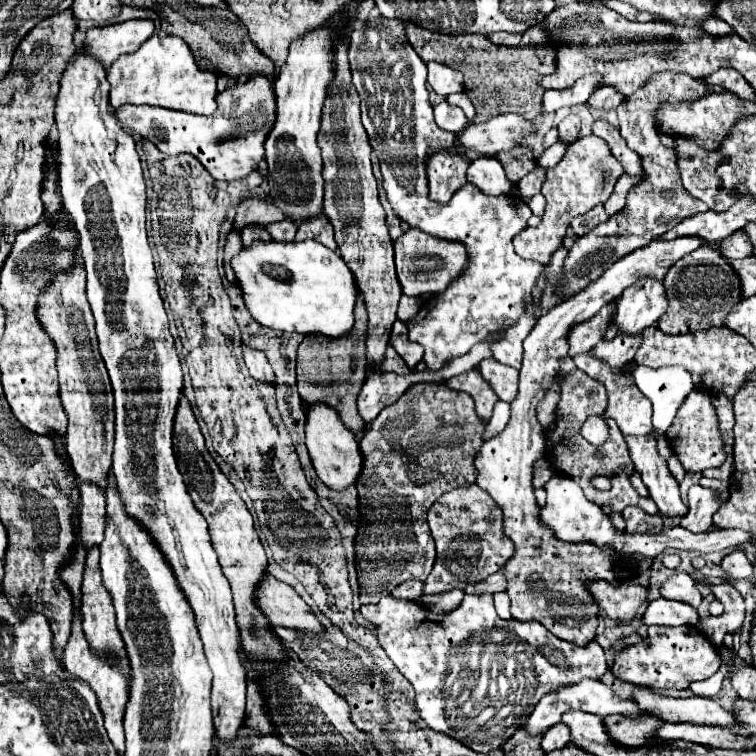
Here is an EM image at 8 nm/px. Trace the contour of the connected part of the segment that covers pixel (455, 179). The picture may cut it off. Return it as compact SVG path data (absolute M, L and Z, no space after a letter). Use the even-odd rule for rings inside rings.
M432 155L426 163L426 175L428 175L428 195L430 199L438 201L440 205L446 205L454 191L464 183L464 165L458 159L444 157L444 155Z

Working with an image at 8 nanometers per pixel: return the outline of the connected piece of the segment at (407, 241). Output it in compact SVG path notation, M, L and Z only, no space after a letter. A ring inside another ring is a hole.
M408 229L402 237L396 239L396 273L402 285L402 291L412 297L420 297L422 293L442 293L446 287L466 269L470 257L466 253L466 245L460 241L448 241L434 235L428 235L420 229Z

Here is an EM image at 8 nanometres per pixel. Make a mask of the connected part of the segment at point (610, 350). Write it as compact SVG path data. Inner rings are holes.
M618 333L614 339L602 339L590 353L600 361L604 361L606 365L618 369L634 359L640 341L642 341L640 335L634 335L634 339L630 339L630 335Z

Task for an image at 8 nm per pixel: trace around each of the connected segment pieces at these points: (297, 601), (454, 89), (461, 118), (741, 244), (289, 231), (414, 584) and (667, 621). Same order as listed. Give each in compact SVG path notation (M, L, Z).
M268 575L258 587L258 607L266 611L272 625L282 625L286 629L320 635L324 631L322 623L304 603L304 599L286 583Z
M430 61L428 63L428 83L438 95L450 95L462 91L462 73L454 71L442 63Z
M442 101L440 105L434 107L434 121L440 129L450 131L450 133L458 133L468 123L464 111L460 107L448 105L446 101Z
M736 231L734 235L726 237L720 245L720 251L726 259L740 259L746 255L752 255L752 247L750 241L746 239L746 235L742 231Z
M290 219L278 221L278 223L270 223L270 227L266 227L266 231L272 235L274 241L292 241L296 235L296 223L290 223Z
M404 581L392 591L392 595L398 599L418 599L424 593L422 589L424 589L424 581Z
M654 599L642 615L644 625L696 625L696 609L684 601Z

